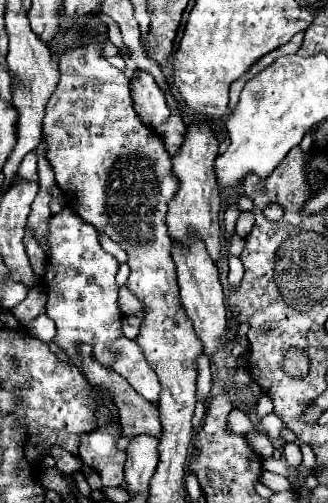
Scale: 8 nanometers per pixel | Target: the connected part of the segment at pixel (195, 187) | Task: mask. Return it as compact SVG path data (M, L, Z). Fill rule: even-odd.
M199 124L187 128L185 144L181 146L179 154L171 158L173 174L177 174L181 188L169 202L167 212L167 228L173 242L181 246L189 246L195 238L199 238L205 246L213 262L219 262L221 254L221 226L219 226L219 212L221 212L221 194L213 170L213 162L217 158L219 140L209 124Z

